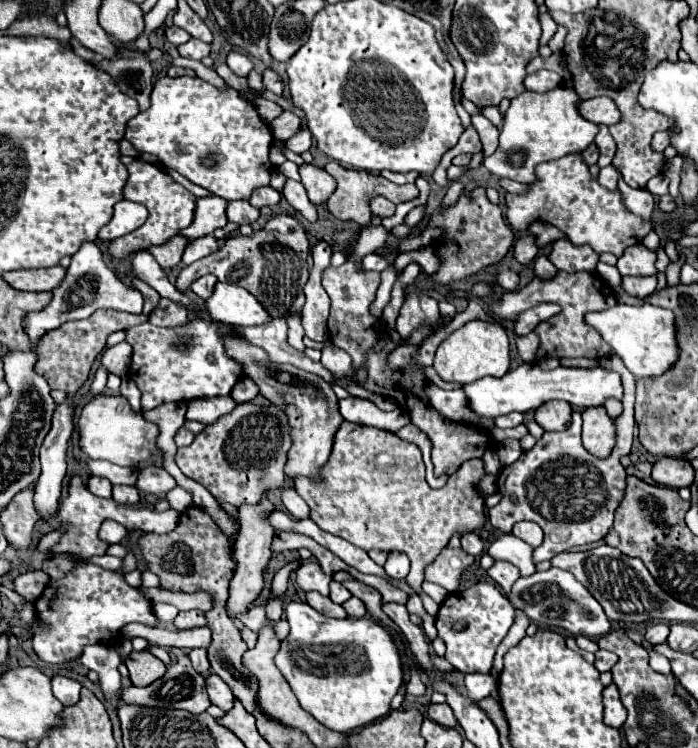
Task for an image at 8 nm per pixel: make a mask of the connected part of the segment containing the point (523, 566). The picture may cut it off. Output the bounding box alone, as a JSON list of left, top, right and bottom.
[487,535,535,575]

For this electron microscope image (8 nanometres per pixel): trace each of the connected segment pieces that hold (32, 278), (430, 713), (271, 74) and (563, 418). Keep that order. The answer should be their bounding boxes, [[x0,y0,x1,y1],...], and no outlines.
[[3,265,65,291],[427,703,457,727],[263,69,283,95],[535,401,571,431]]

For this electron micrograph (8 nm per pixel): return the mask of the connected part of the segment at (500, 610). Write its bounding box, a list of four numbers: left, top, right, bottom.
[435,583,515,673]

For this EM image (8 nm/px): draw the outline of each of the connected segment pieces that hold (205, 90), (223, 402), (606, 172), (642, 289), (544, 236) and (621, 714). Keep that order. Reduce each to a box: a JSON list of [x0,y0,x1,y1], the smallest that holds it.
[[125,77,273,201],[185,395,237,423],[598,165,618,191],[623,277,657,297],[531,223,563,249],[603,683,627,729]]

